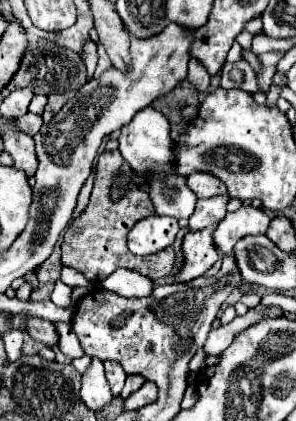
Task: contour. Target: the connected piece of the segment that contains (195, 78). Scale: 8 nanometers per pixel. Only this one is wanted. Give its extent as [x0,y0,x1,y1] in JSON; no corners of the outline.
[187,59,211,91]

